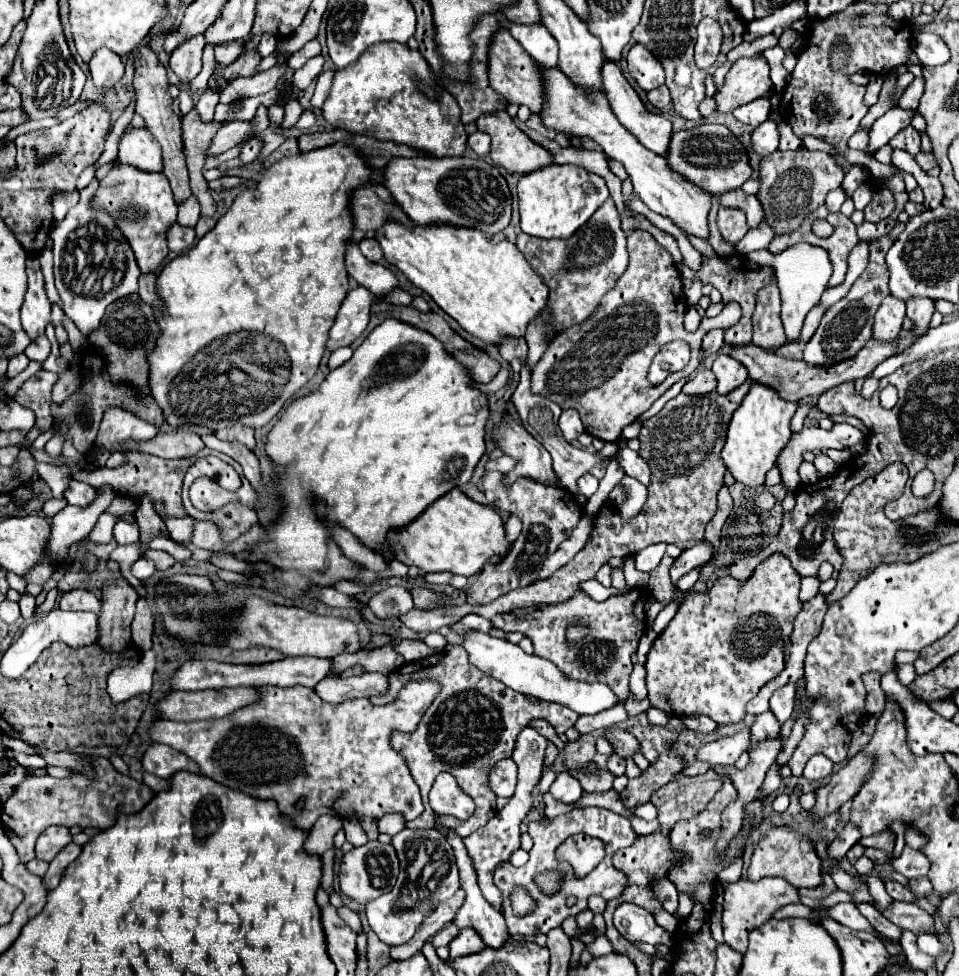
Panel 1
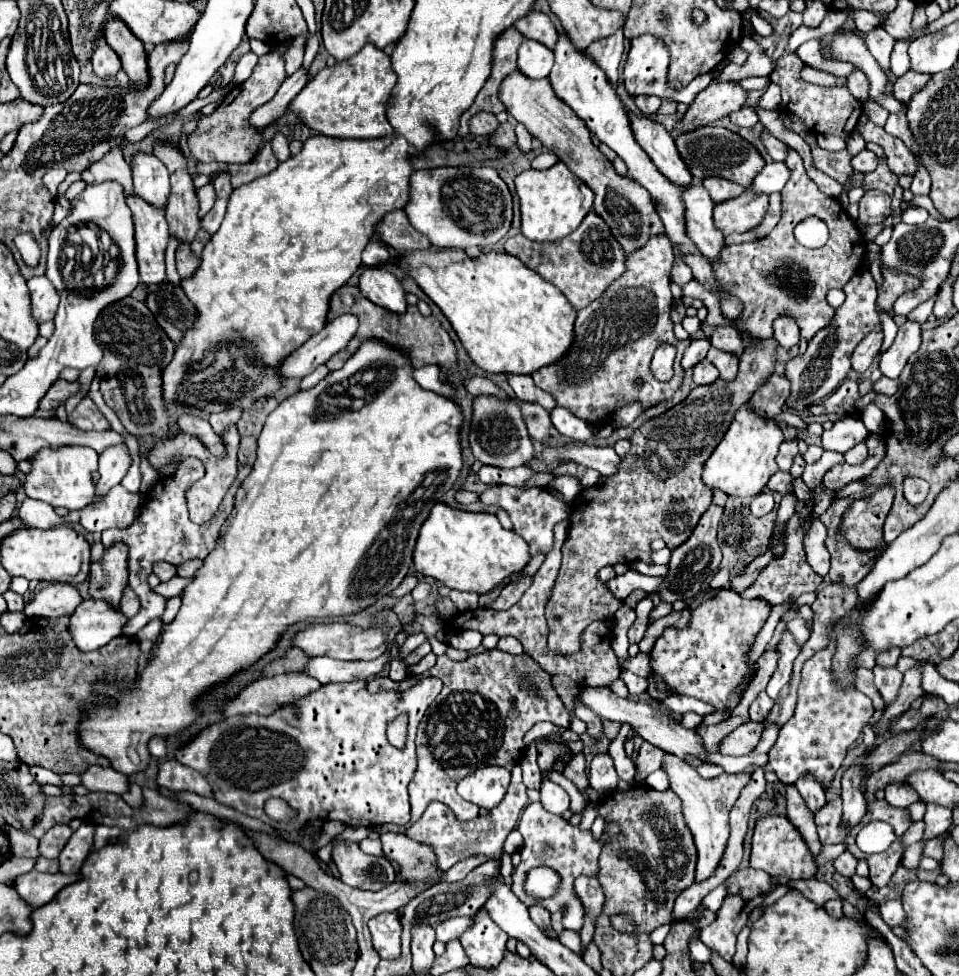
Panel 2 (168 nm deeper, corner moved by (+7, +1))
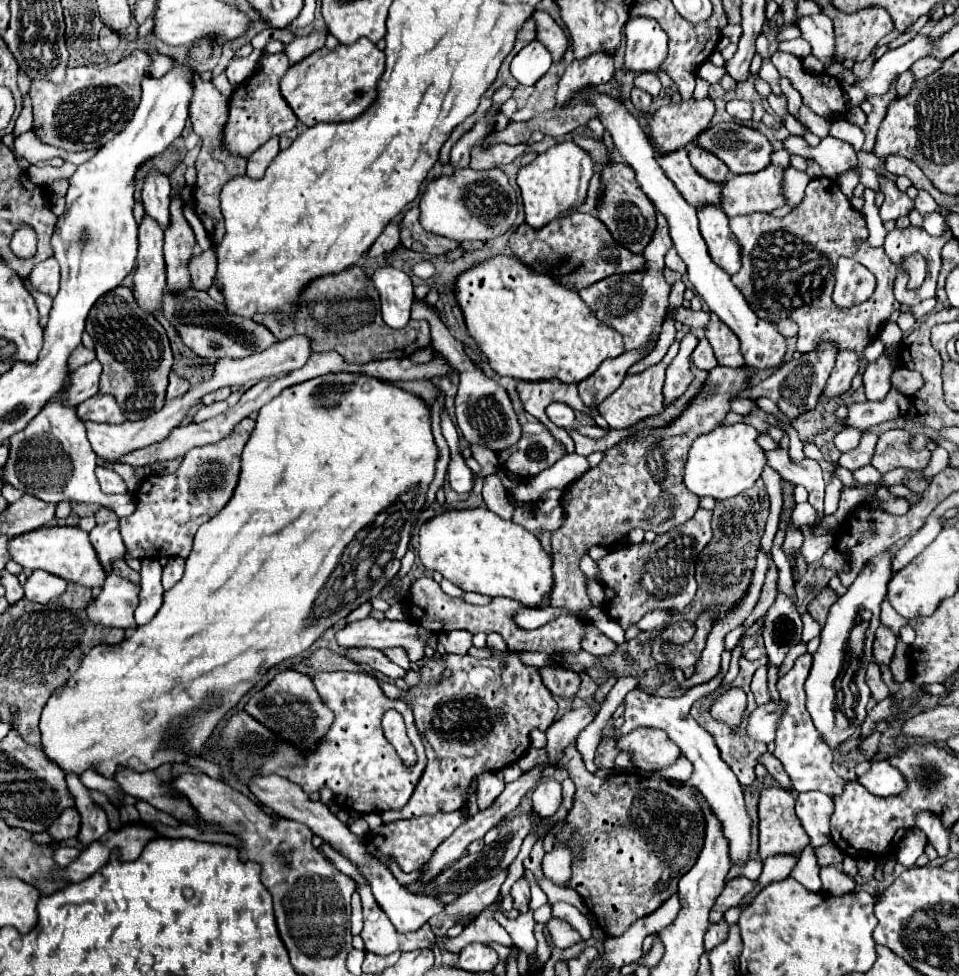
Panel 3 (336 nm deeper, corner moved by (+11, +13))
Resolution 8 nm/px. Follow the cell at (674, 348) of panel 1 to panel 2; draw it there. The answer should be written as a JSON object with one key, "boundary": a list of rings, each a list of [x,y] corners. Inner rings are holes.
{"boundary":[[[661,345],[655,351],[655,357],[651,361],[651,371],[657,379],[669,381],[673,377],[673,359],[675,359],[675,347]]]}

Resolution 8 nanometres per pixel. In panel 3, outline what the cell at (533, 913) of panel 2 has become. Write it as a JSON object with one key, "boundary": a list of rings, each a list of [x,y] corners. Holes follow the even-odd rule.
{"boundary":[[[519,879],[513,887],[511,887],[511,897],[513,897],[513,907],[519,909],[521,905],[529,905],[531,901],[531,891],[529,891],[529,883],[527,879]]]}

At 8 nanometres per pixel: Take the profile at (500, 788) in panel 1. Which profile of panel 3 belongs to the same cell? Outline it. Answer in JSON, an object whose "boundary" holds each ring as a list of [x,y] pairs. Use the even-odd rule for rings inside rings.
{"boundary":[[[483,771],[477,775],[477,805],[479,809],[489,807],[499,793],[503,791],[505,781],[503,781],[503,771]]]}

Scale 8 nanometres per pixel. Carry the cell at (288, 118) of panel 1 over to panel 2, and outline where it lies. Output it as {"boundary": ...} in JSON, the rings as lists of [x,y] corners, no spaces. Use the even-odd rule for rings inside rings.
{"boundary":[[[279,131],[275,133],[275,137],[273,137],[273,141],[271,141],[271,149],[273,149],[273,155],[277,157],[279,163],[291,157],[291,155],[289,155],[289,143],[287,143],[287,139],[285,139]]]}

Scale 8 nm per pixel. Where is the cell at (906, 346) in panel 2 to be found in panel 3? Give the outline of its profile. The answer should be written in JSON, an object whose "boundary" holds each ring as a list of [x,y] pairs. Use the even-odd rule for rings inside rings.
{"boundary":[[[891,351],[881,355],[875,363],[869,363],[865,373],[863,373],[863,385],[865,385],[865,395],[869,401],[883,401],[891,389],[891,373],[895,369],[895,355]]]}

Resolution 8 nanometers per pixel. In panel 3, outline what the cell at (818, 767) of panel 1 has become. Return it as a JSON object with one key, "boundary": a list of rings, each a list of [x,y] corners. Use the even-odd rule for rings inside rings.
{"boundary":[[[807,791],[797,795],[795,803],[797,817],[811,837],[811,845],[819,847],[829,843],[829,815],[833,813],[833,801],[829,795],[819,791]]]}

